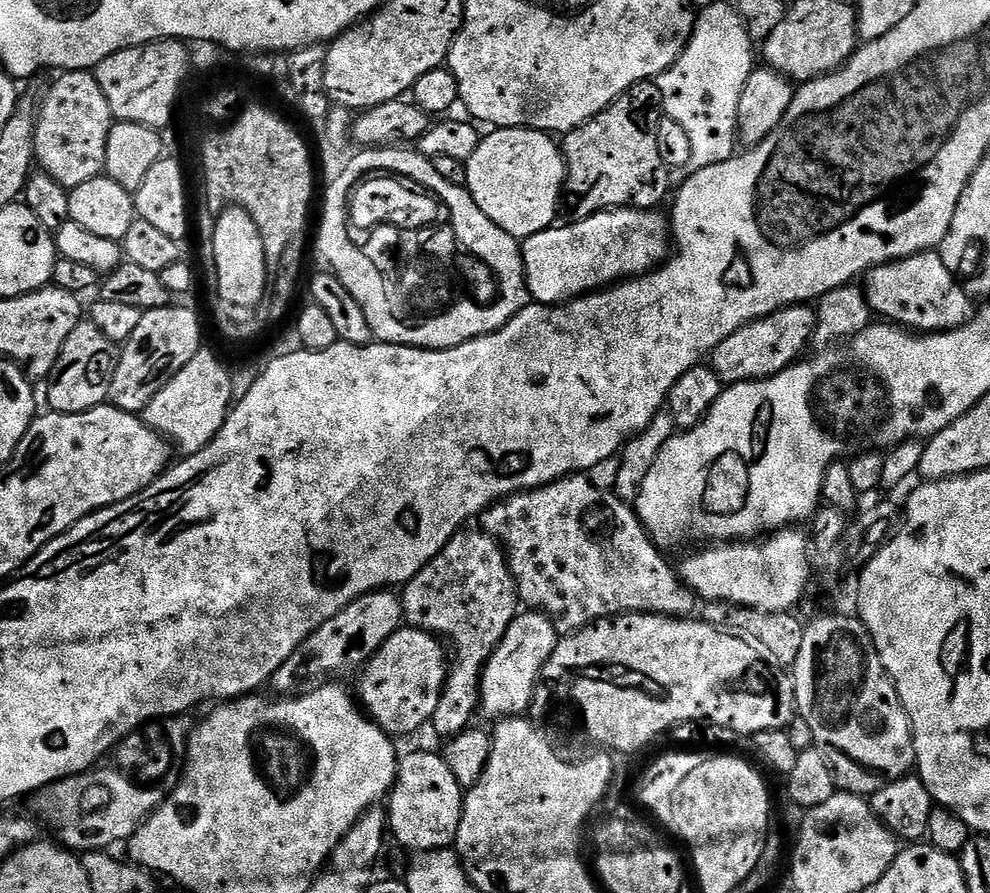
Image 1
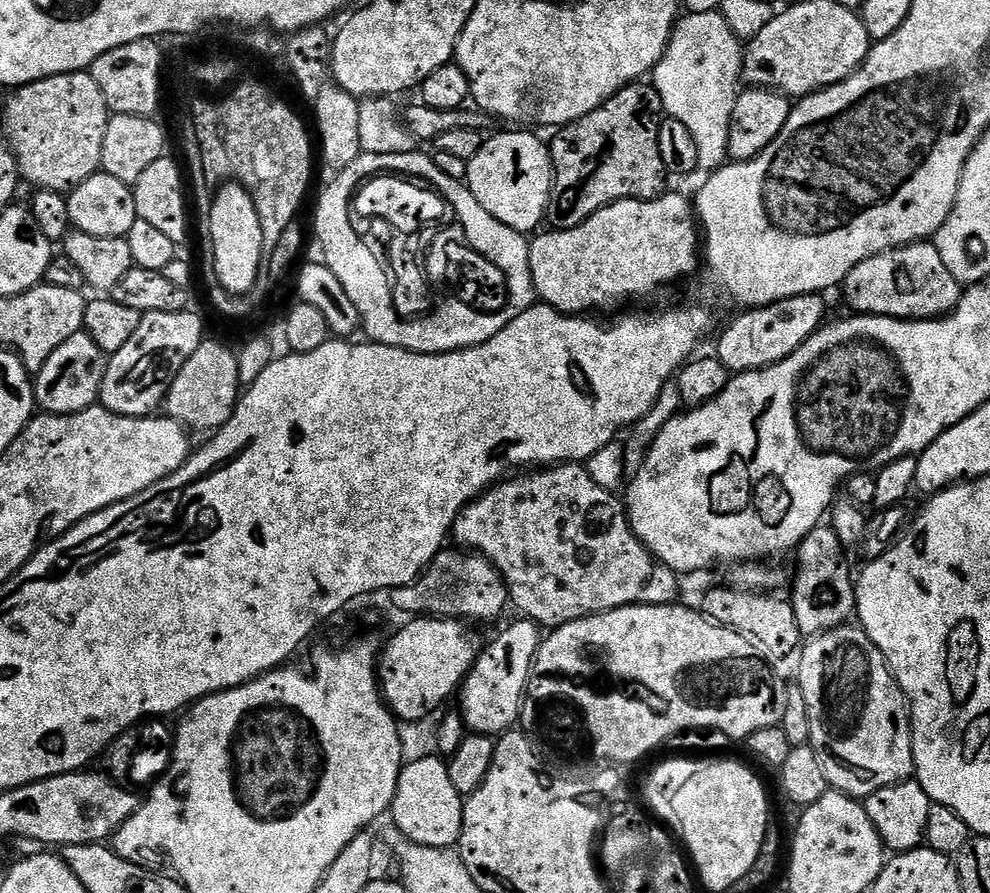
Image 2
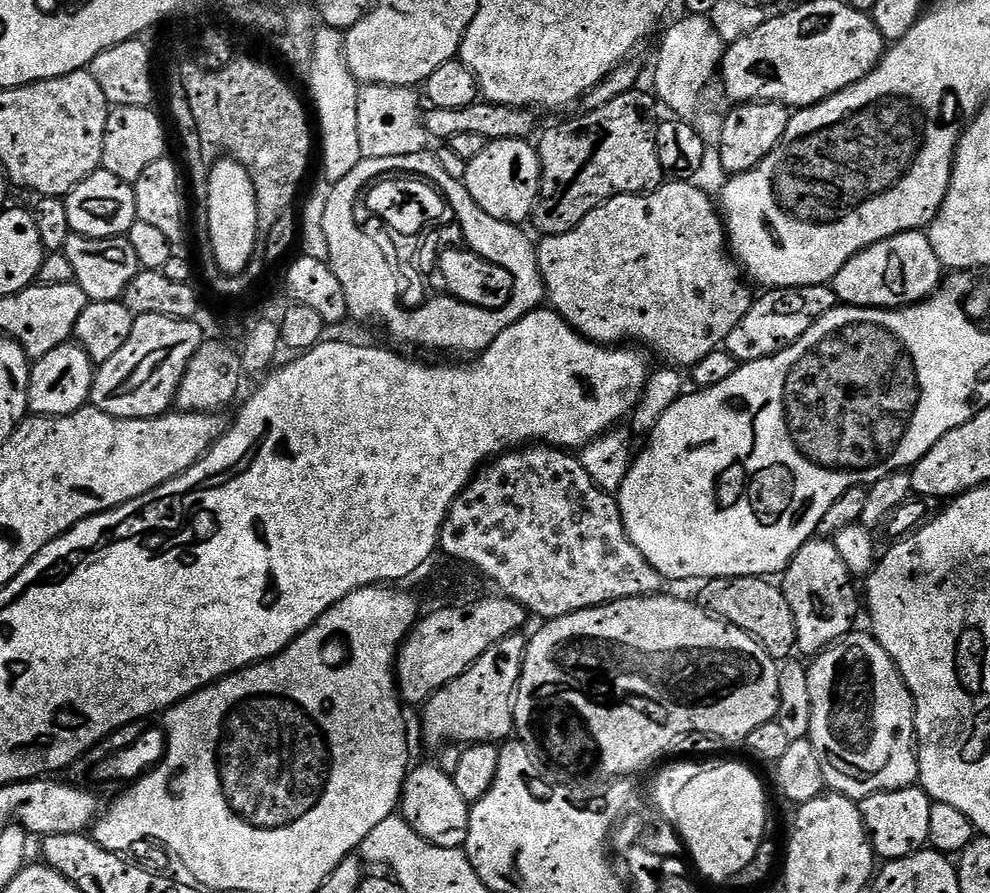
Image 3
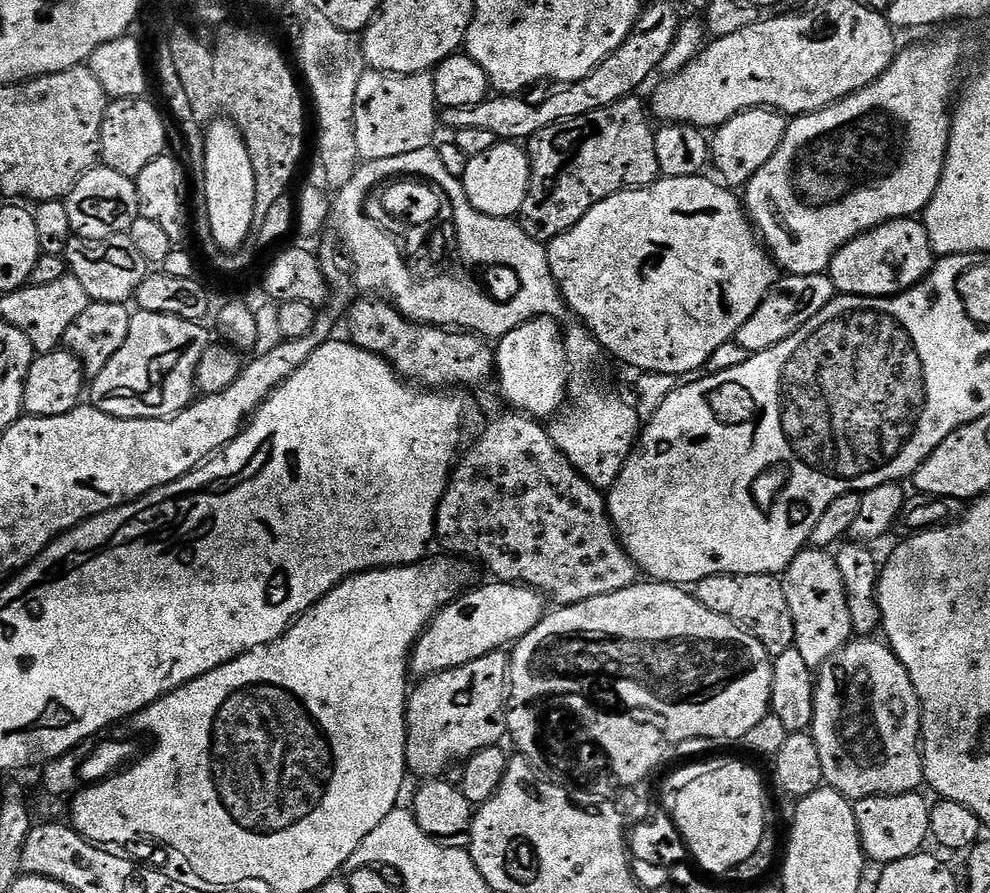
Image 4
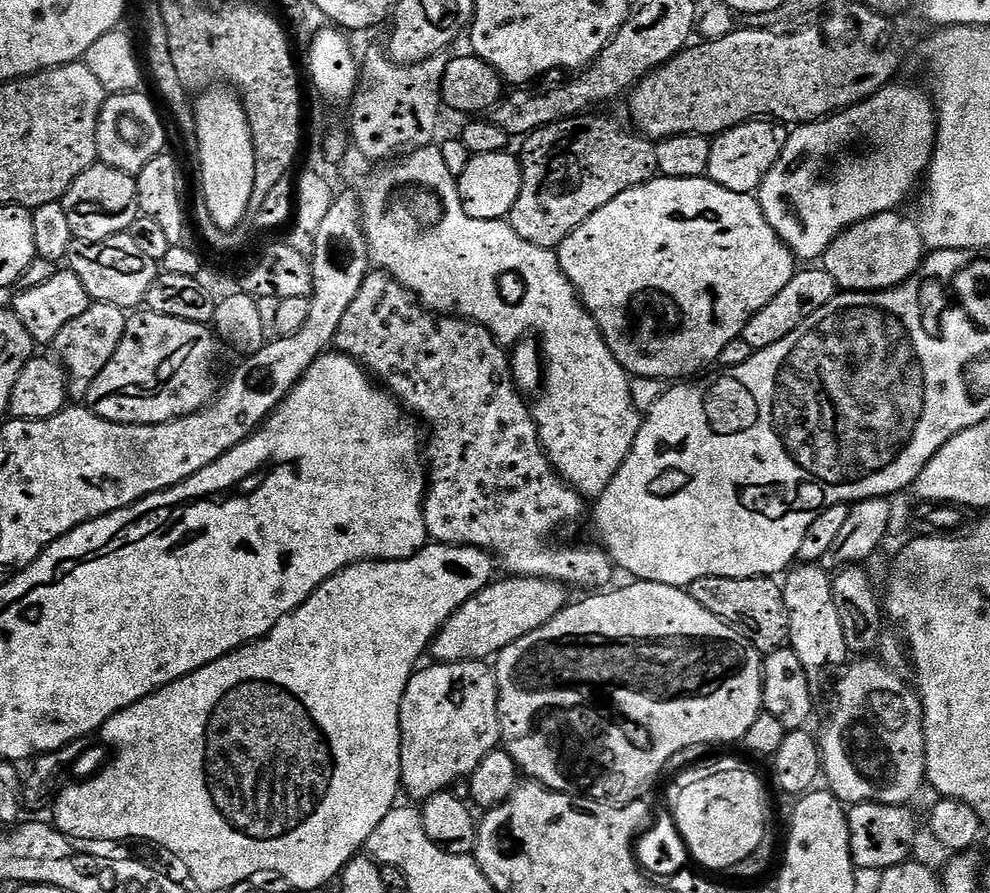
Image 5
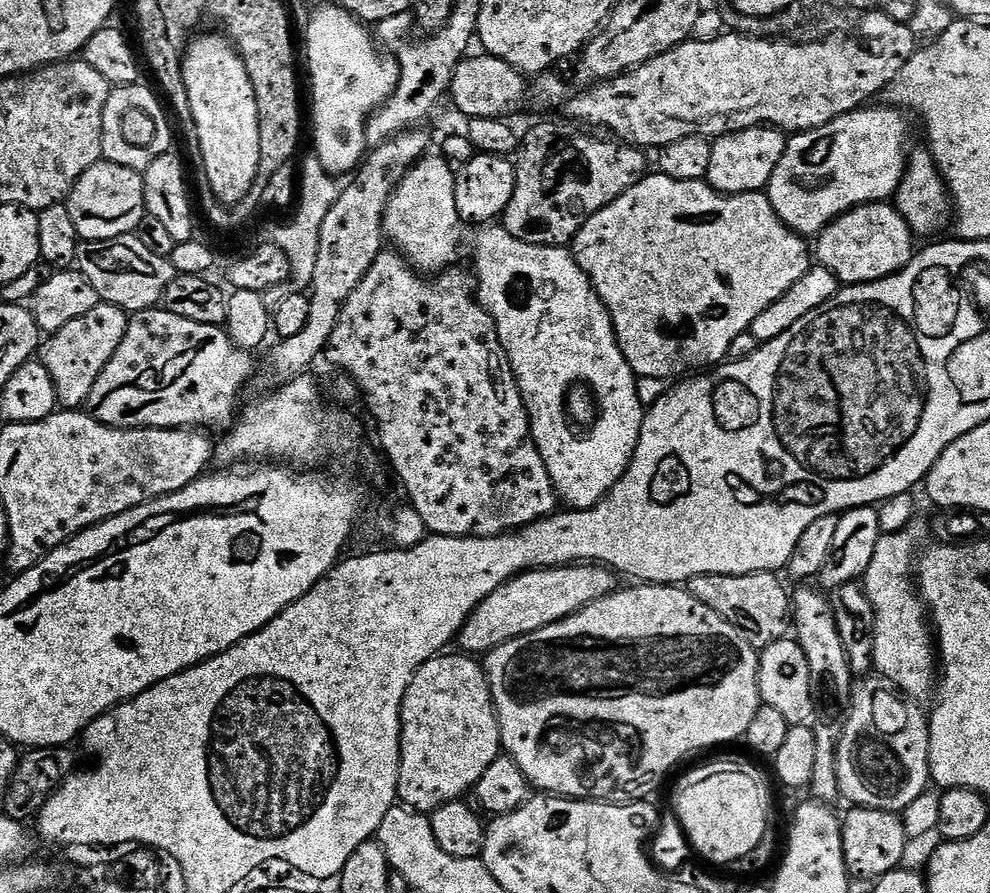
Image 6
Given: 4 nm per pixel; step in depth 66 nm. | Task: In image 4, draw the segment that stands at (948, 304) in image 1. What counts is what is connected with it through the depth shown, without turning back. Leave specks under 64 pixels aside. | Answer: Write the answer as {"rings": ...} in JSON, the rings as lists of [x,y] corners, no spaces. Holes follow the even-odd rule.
{"rings":[[[919,219],[888,220],[842,246],[826,275],[842,296],[897,296],[926,279],[933,263],[930,238]]]}

